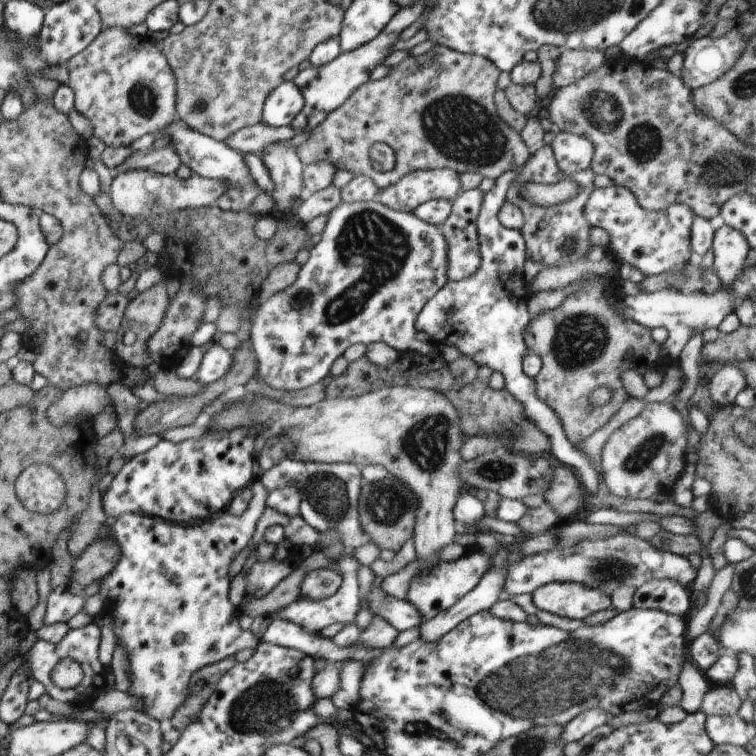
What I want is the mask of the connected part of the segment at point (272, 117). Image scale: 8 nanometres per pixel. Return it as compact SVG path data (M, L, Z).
M283 80L282 84L278 84L266 97L261 122L272 128L288 126L302 110L304 103L300 88L292 80Z

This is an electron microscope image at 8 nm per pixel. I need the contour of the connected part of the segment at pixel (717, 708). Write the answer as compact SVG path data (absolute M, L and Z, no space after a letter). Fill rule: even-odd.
M714 685L704 694L700 712L706 716L735 716L742 704L736 690L730 685Z

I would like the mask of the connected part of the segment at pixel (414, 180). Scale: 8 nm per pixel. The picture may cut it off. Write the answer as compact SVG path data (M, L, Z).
M442 168L415 170L396 184L379 190L375 200L392 210L413 213L429 200L448 200L453 203L462 193L462 173Z

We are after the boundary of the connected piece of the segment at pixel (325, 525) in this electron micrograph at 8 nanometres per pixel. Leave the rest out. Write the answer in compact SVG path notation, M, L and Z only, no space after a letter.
M286 459L278 462L272 470L258 471L257 478L262 482L262 486L270 491L285 485L296 486L302 496L300 505L302 518L318 532L334 530L342 544L348 548L348 552L354 553L357 548L369 541L360 526L358 505L364 482L358 465Z

